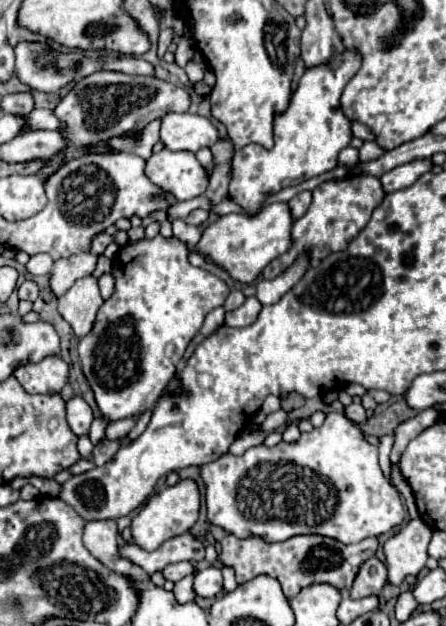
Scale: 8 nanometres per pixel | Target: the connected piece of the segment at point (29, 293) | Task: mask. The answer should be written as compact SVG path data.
M24 281L18 289L18 297L20 299L28 299L28 301L36 301L38 297L38 285L34 281Z

